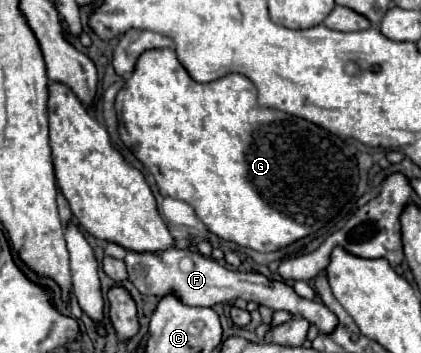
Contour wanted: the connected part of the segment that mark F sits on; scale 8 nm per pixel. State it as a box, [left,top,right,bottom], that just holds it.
[125,248,339,336]

